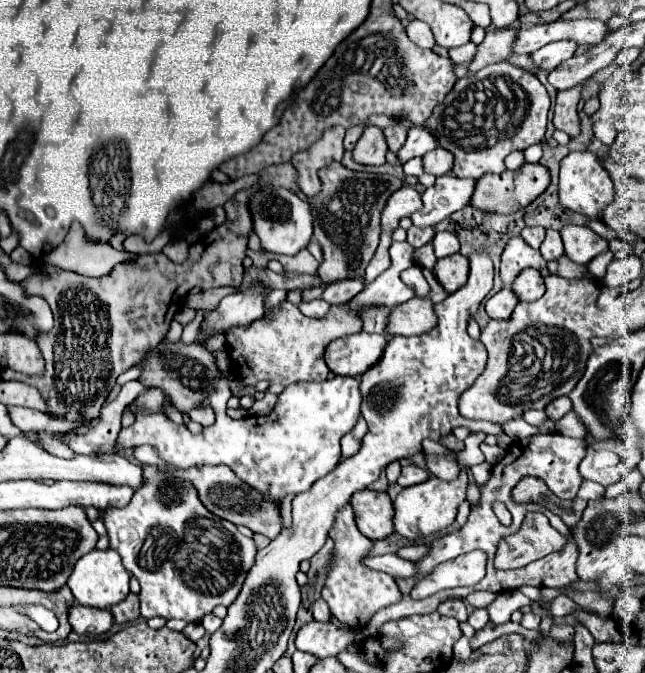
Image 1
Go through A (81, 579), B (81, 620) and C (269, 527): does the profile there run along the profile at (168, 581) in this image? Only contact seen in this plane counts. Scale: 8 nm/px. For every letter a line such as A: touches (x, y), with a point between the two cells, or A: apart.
A: touches (121, 559)
B: apart
C: touches (203, 502)

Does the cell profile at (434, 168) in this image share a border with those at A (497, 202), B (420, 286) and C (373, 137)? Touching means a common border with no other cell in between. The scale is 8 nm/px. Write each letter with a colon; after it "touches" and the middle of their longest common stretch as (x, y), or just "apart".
A: apart
B: apart
C: apart

